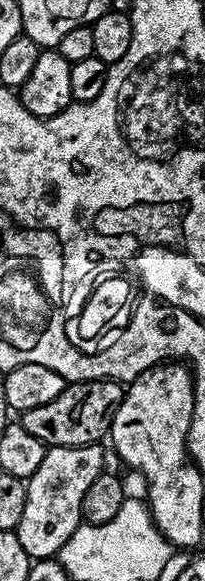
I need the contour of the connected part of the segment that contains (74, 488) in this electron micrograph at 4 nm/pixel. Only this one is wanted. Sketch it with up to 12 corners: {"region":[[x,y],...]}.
{"region":[[56,445],[26,481],[16,530],[32,559],[83,524],[103,446]]}

